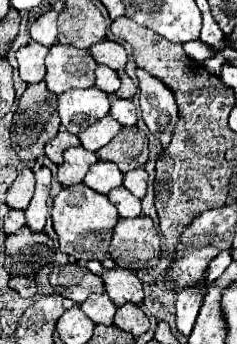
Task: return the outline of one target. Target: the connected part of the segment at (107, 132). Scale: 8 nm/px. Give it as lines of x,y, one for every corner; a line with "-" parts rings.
106,115
106,117
98,119
94,125
90,125
88,129
84,129
82,133
78,133
78,139
80,139
84,149
96,153
110,139
114,139
120,129
122,129
122,125
116,119
112,119
110,115

